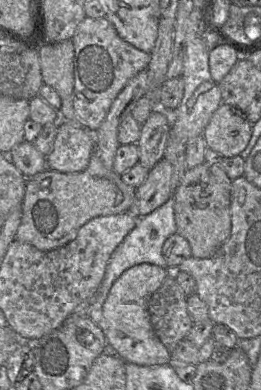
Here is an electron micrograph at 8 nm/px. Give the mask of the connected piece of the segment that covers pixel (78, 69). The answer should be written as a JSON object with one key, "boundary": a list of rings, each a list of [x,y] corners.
{"boundary":[[[85,17],[71,41],[74,47],[73,108],[79,125],[95,133],[128,81],[147,69],[151,53],[139,50],[121,39],[106,18]]]}

